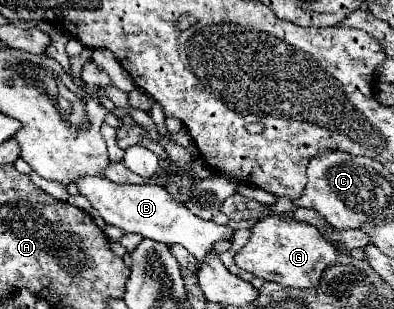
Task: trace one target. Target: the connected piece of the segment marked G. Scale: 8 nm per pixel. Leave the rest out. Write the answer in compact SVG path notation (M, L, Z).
M268 216L264 220L258 220L250 228L248 244L234 256L238 268L252 272L258 278L300 290L316 288L320 284L322 272L332 266L336 258L336 248L332 244L326 244L326 240L318 236L318 230L312 224L296 222L284 216Z

